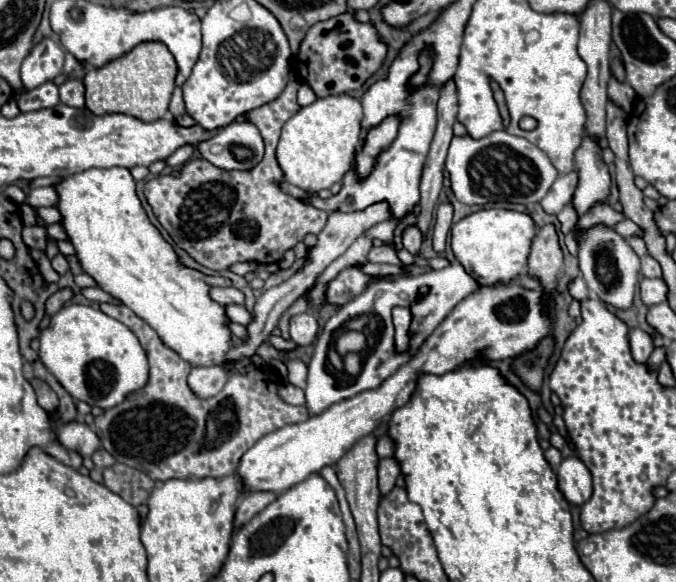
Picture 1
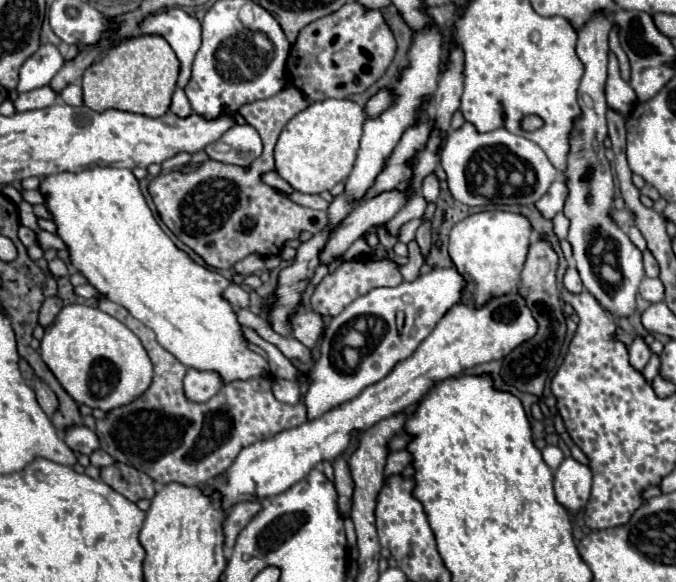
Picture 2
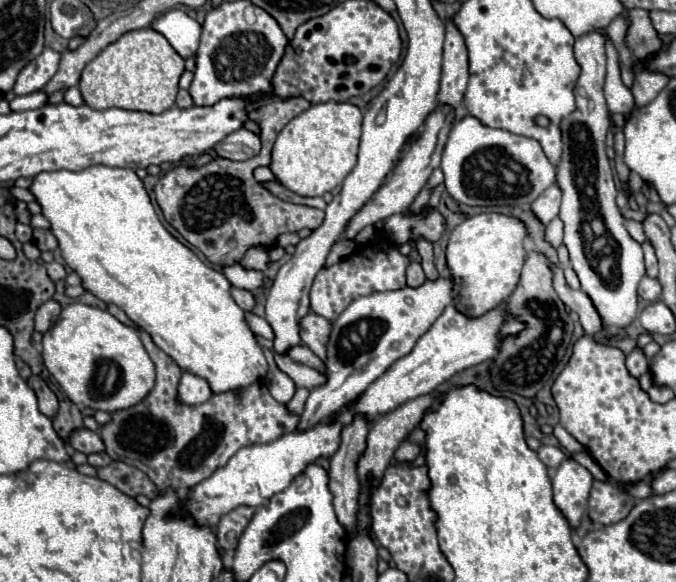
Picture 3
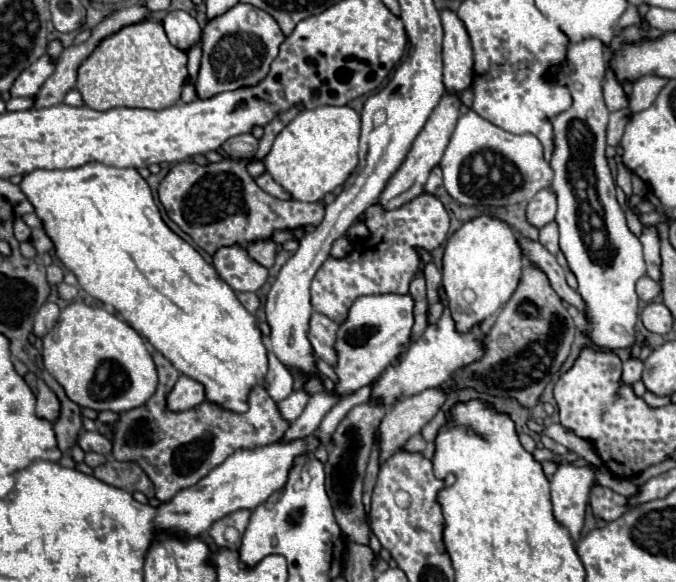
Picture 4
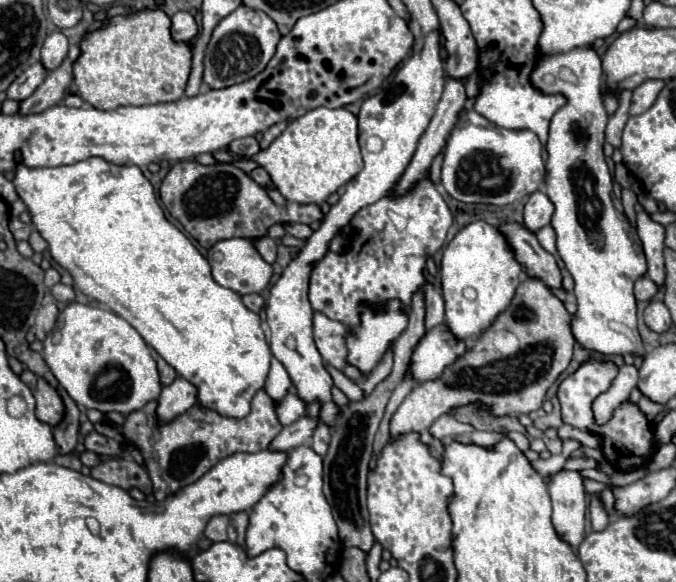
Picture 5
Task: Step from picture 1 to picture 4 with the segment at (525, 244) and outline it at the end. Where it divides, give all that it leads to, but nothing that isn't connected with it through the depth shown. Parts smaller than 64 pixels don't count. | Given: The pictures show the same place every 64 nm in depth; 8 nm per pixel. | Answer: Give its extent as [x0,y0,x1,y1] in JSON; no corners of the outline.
[442,216,524,332]

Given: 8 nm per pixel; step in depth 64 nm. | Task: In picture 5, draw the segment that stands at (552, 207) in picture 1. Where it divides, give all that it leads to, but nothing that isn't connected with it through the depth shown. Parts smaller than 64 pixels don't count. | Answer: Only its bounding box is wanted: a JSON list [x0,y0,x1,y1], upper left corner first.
[524,192,552,230]

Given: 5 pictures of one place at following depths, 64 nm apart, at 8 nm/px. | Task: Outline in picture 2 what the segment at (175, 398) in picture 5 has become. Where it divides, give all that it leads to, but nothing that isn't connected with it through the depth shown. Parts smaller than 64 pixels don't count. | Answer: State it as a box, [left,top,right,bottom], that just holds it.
[184,368,224,402]

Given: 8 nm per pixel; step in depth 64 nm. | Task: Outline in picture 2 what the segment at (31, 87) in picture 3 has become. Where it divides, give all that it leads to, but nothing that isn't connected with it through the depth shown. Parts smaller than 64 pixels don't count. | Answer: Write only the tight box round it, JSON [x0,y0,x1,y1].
[18,44,64,92]

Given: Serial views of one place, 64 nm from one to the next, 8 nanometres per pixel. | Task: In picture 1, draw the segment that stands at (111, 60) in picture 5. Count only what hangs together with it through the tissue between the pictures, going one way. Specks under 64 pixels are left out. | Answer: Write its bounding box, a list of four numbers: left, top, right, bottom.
[84,42,176,122]

